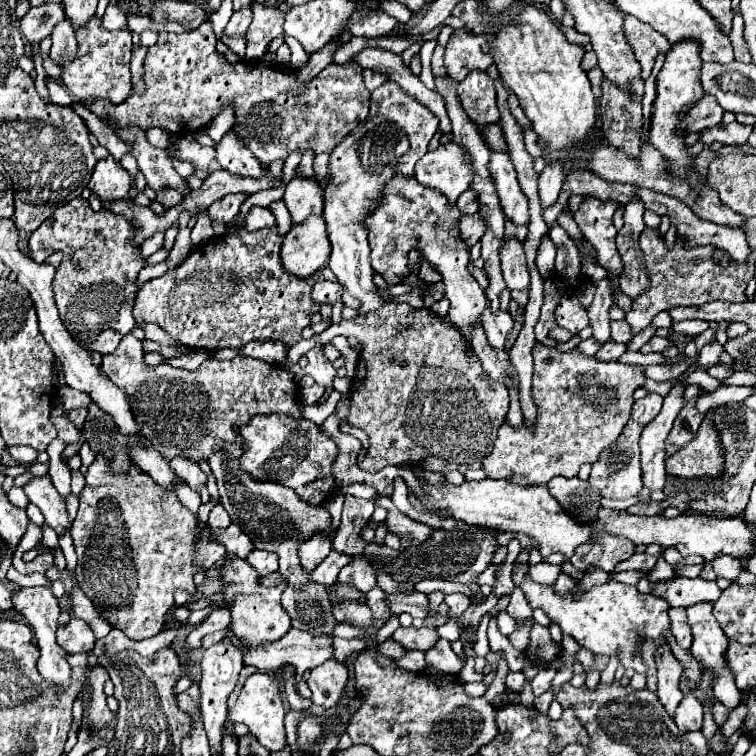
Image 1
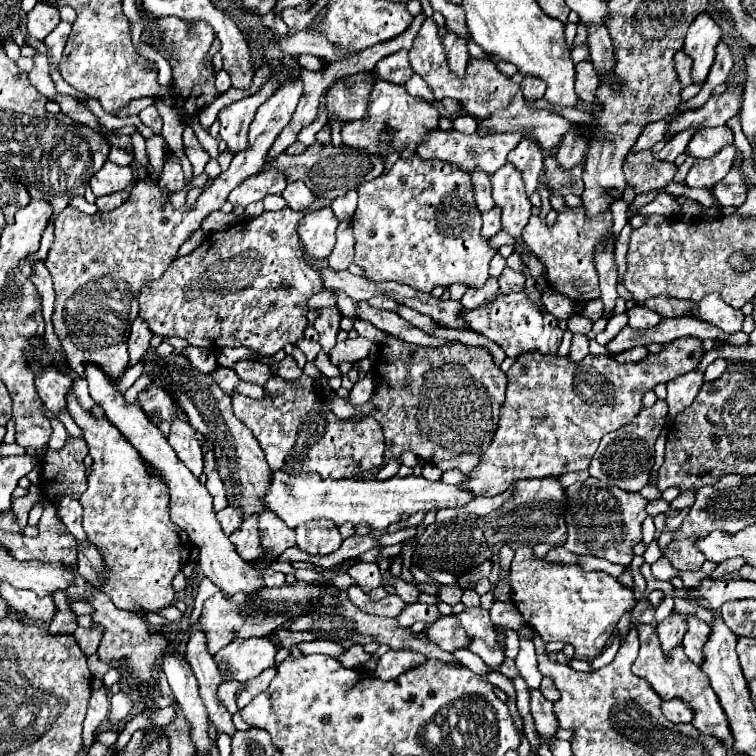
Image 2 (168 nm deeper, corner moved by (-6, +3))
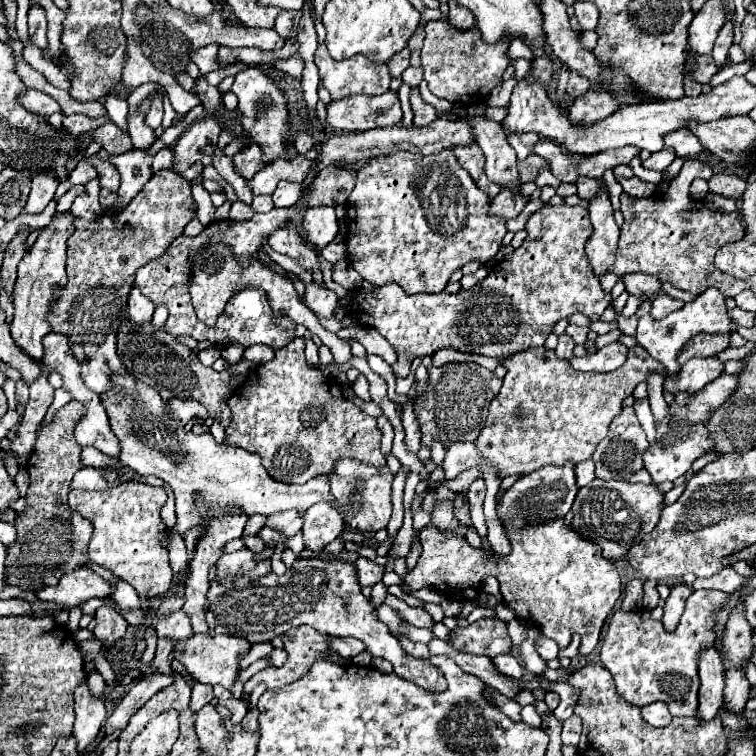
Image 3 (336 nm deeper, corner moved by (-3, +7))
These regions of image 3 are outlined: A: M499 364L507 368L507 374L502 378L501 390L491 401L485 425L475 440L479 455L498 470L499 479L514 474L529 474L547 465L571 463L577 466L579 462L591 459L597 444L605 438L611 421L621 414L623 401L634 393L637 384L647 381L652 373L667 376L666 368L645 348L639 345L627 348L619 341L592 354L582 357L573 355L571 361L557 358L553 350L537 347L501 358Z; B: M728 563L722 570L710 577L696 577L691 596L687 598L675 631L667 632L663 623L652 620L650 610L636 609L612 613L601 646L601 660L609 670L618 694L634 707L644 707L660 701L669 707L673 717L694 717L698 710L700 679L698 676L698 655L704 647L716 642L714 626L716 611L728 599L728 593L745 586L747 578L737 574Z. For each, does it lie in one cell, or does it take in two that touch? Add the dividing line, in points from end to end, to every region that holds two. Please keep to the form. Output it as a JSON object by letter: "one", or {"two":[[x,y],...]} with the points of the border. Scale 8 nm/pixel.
{"A":{"two":[[629,348],[624,362],[610,371],[575,369],[570,365],[570,361]]},"B":{"two":[[694,591],[703,588],[727,593]]}}

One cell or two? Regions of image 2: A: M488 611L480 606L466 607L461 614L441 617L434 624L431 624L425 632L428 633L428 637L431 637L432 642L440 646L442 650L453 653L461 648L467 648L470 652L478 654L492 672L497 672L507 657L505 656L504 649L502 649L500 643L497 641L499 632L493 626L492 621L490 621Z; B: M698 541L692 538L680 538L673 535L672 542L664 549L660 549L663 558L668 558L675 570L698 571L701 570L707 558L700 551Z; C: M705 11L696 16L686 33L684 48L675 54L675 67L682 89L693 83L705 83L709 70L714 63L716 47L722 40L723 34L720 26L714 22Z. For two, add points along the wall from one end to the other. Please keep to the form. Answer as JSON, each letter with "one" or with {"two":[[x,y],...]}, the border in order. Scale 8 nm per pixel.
{"A":{"two":[[456,615],[455,617],[470,637],[470,645],[467,648]]},"B":"one","C":{"two":[[683,50],[692,61],[691,77],[694,82]]}}

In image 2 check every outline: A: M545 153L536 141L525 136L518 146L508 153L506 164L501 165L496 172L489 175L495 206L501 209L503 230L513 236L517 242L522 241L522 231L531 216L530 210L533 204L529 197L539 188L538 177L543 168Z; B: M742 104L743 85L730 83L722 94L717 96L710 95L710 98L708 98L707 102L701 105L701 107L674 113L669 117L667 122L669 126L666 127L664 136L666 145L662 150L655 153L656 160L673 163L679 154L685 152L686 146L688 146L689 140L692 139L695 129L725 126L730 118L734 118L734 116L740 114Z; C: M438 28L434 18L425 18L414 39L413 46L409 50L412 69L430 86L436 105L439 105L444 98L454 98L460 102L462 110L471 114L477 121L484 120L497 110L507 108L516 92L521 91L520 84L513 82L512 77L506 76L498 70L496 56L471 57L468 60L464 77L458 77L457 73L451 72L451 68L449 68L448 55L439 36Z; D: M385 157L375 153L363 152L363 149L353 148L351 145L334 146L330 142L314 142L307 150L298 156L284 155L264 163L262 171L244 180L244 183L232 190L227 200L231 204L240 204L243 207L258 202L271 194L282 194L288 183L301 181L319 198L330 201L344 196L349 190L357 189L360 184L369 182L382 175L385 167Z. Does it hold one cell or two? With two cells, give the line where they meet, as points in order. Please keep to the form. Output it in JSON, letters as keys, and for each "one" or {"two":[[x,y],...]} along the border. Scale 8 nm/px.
{"A":{"two":[[506,161],[509,161],[520,173],[524,182],[525,192],[529,196]]},"B":{"two":[[695,128],[683,129],[666,141]]},"C":"one","D":{"two":[[262,171],[277,168],[289,182]]}}

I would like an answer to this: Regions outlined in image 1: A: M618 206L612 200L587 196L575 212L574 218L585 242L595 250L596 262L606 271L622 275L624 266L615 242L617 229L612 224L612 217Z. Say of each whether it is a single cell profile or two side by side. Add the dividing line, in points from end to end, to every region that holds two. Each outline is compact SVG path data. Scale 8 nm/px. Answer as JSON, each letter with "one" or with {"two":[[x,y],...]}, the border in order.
{"A":"one"}

